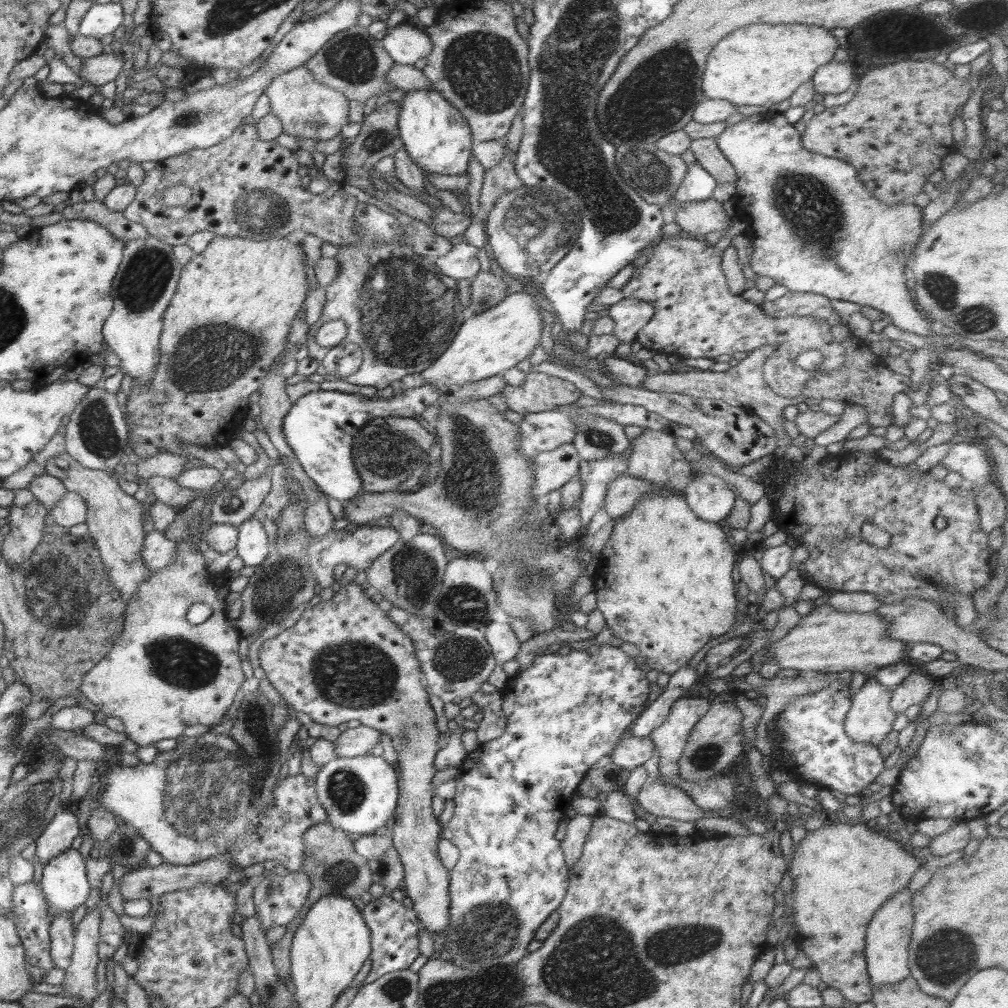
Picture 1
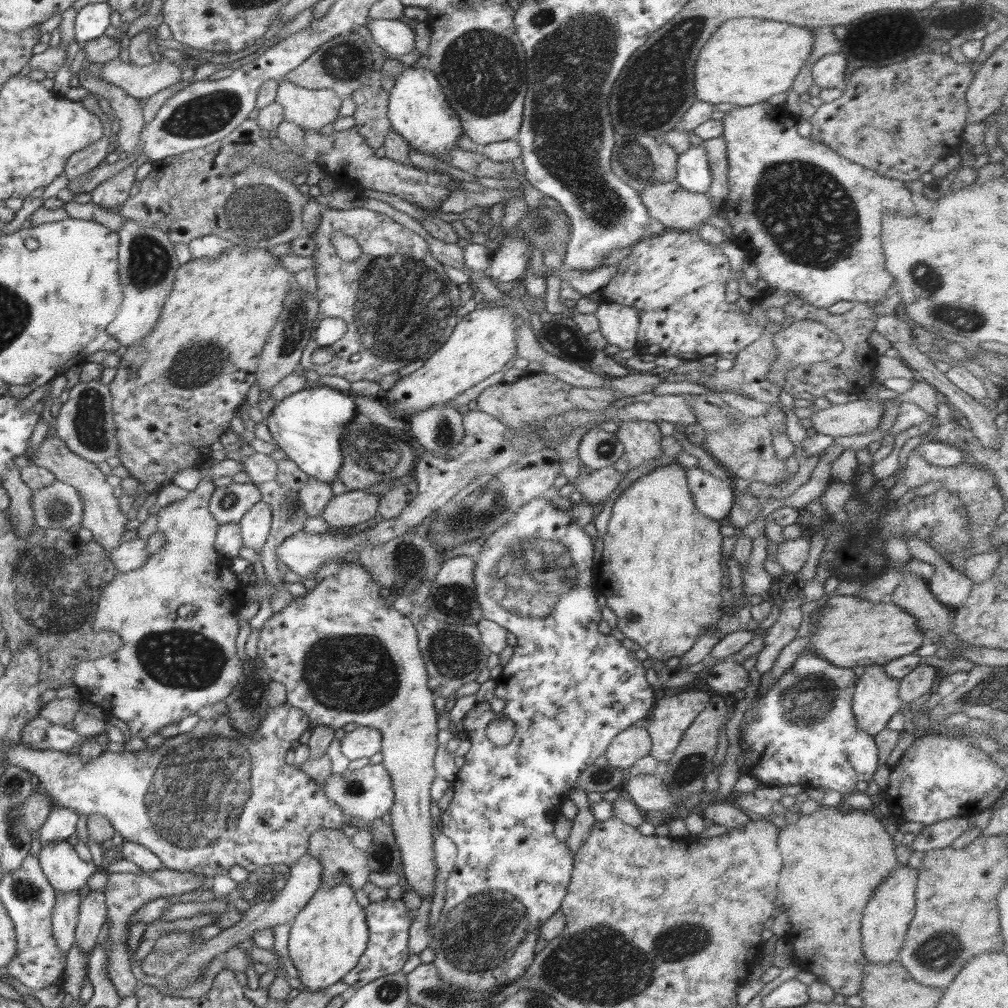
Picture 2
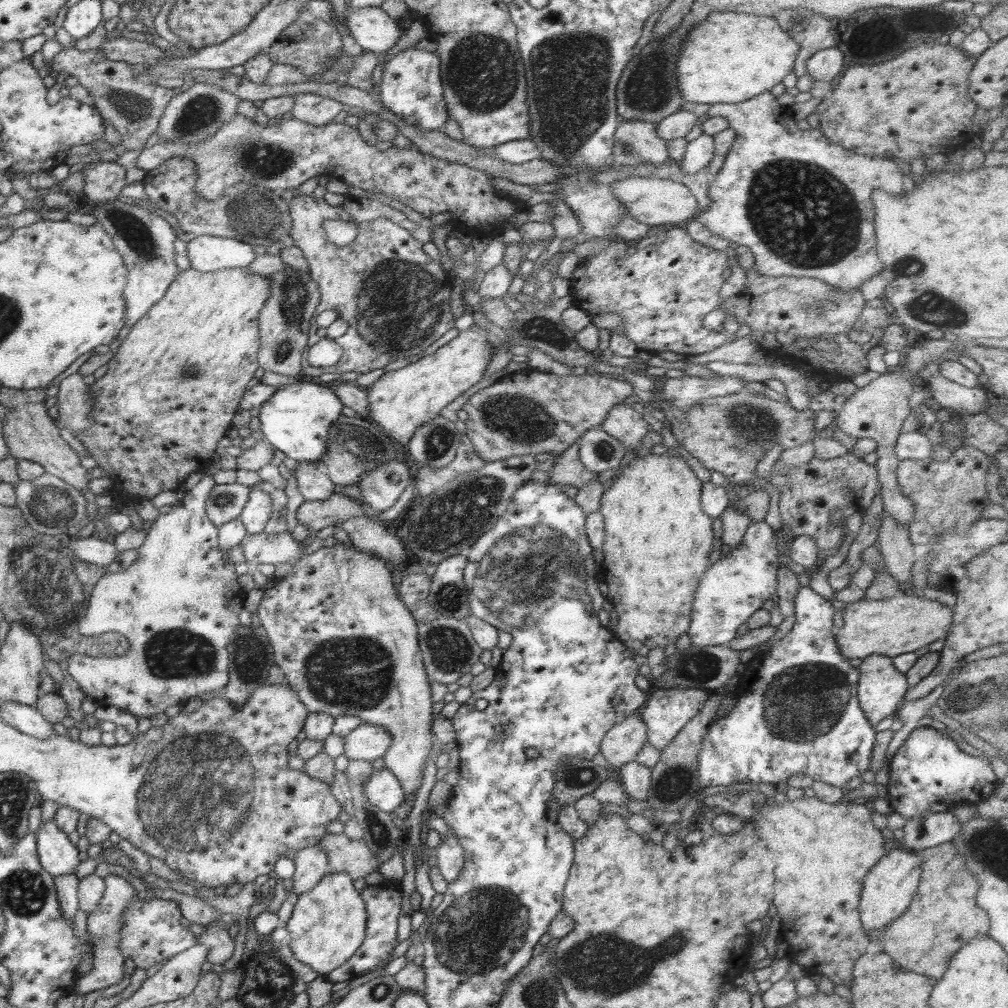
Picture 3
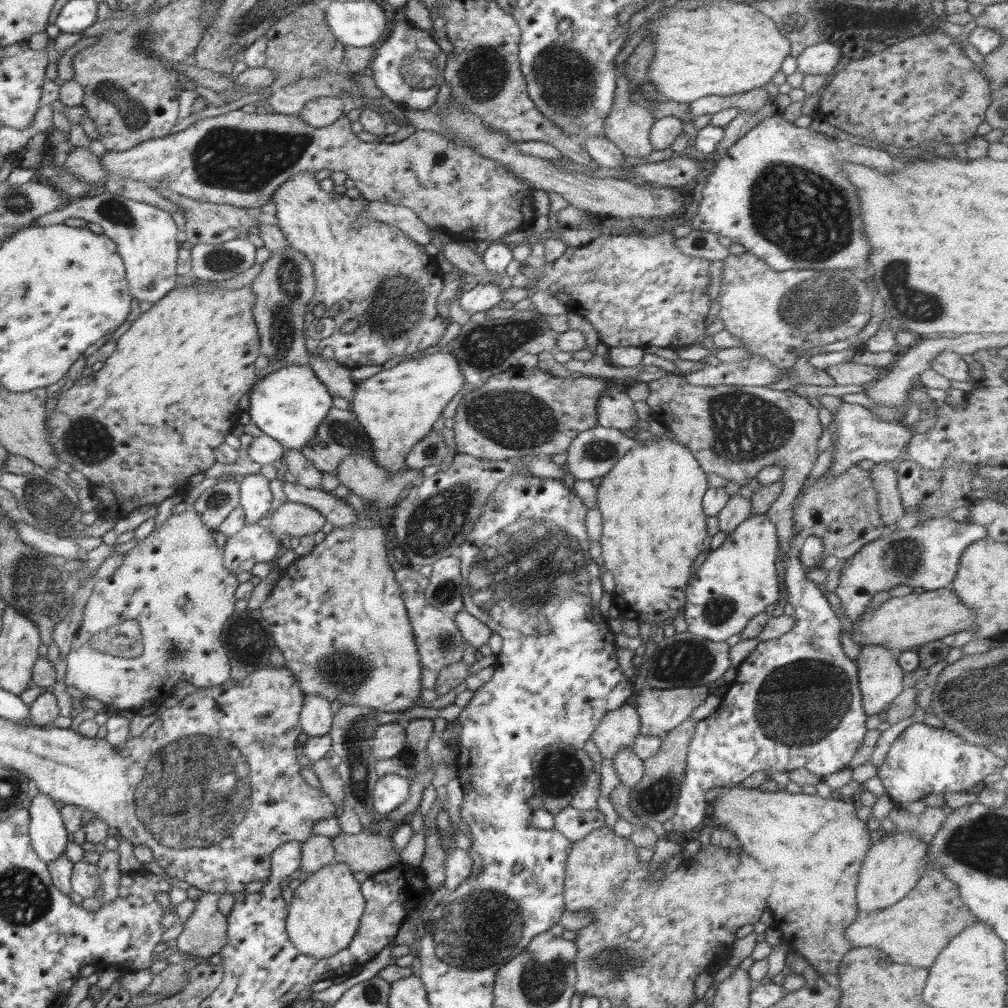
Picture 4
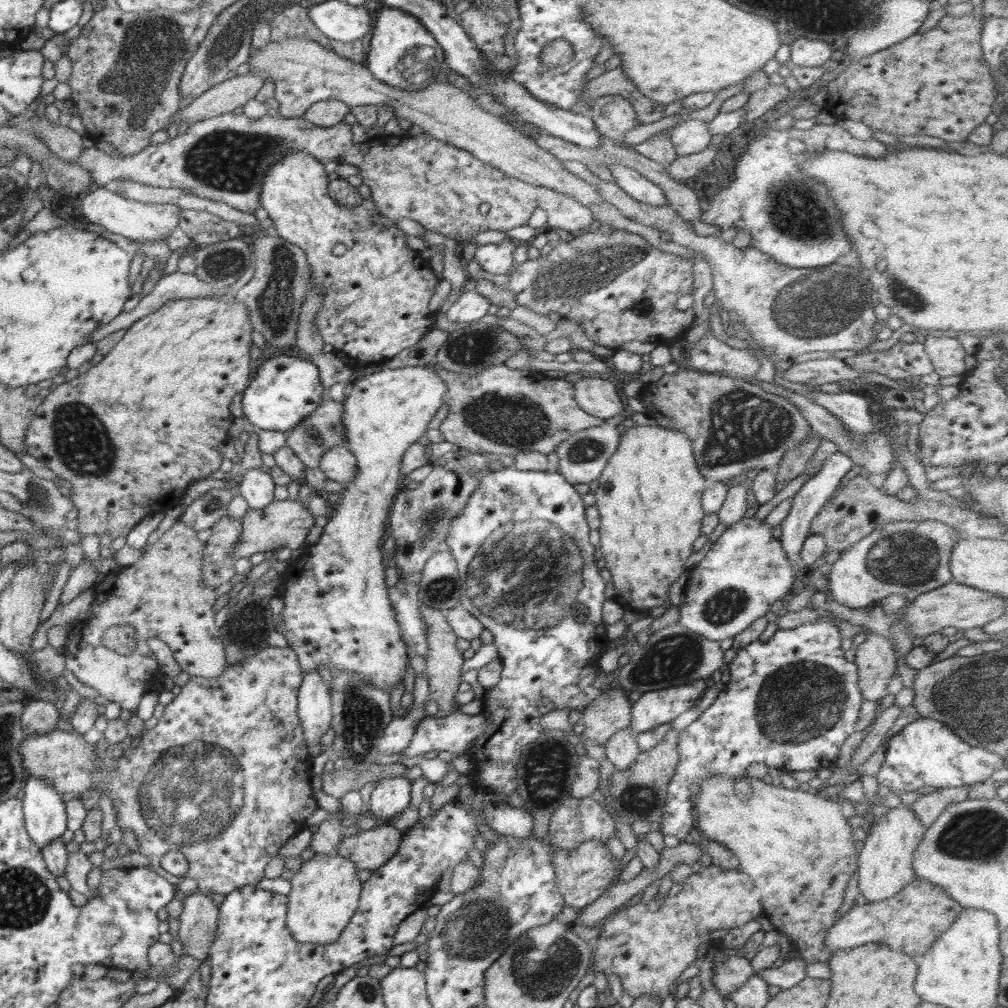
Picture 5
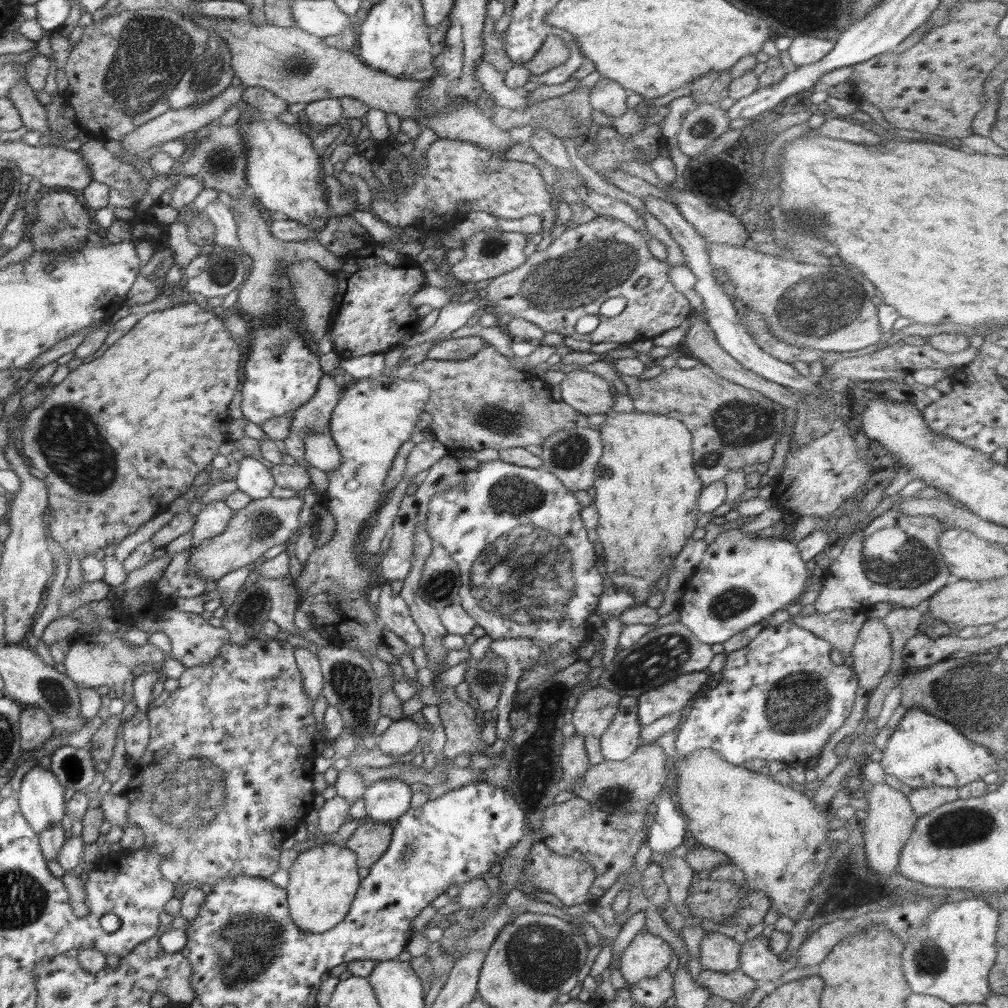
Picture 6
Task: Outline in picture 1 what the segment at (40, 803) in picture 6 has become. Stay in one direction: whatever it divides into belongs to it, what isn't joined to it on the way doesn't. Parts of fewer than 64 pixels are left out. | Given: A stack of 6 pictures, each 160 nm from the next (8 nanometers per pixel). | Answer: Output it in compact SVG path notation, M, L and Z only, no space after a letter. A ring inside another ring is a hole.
M78 849L62 851L44 865L40 884L51 922L60 914L73 914L91 892L85 858Z

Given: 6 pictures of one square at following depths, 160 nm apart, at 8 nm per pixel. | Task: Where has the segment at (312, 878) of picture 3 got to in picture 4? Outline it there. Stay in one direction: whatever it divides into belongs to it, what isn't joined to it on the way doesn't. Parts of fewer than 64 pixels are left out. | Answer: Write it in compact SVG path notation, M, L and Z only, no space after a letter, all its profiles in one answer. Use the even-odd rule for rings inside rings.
M313 835L304 842L301 849L302 876L312 874L323 866L336 862L335 850L332 847L332 837L324 835Z

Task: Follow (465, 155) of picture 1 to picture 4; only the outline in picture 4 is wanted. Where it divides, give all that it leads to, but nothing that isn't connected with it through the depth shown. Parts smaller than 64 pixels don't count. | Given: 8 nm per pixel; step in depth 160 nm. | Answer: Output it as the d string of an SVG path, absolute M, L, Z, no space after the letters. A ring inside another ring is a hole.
M398 14L392 31L377 45L375 57L371 62L376 87L382 90L384 96L401 108L418 110L428 110L436 104L436 94L445 82L446 66L447 54L440 49L430 32L412 27Z

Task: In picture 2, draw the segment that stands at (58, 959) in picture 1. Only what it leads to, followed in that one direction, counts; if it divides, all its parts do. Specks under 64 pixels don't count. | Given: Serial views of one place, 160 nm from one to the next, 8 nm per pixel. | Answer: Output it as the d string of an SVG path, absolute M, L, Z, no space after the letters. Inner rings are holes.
M57 894L52 912L52 932L60 950L67 956L75 943L75 928L79 921L79 907L82 897L79 894Z

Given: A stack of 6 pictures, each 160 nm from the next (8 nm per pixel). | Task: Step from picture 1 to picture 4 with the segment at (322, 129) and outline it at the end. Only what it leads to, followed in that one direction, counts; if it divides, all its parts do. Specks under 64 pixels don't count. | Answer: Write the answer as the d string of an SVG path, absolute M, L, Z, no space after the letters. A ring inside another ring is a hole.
M316 97L309 100L300 111L299 116L304 122L322 128L330 126L342 117L345 101L334 97Z

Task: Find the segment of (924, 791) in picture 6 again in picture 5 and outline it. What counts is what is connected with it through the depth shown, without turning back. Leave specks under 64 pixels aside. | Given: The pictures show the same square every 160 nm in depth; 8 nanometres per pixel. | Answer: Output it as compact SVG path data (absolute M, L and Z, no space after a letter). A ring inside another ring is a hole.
M970 786L940 788L936 792L920 796L908 808L918 818L920 824L927 829L938 820L938 816L941 816L946 807L953 803L967 800L968 790L970 790Z

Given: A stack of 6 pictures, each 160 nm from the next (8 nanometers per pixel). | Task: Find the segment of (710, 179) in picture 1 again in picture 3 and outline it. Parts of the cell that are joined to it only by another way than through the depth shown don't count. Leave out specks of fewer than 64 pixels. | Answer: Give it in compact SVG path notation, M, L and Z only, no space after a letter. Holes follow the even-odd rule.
M702 133L698 138L687 141L684 158L679 161L684 177L692 176L706 168L713 159L715 151L713 136Z

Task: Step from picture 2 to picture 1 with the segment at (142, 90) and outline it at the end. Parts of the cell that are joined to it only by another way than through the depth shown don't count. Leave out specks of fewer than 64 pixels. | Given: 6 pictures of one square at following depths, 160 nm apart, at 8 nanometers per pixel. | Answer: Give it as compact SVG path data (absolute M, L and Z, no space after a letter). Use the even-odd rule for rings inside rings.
M110 49L90 58L82 59L84 65L77 75L92 85L103 86L115 81L122 72L124 61L121 55L114 54Z

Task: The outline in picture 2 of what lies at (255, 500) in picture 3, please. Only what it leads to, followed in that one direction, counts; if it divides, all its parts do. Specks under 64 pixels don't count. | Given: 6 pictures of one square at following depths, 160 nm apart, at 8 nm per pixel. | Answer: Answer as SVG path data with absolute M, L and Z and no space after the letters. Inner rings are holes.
M264 501L254 503L239 520L243 545L261 555L271 529L271 506Z

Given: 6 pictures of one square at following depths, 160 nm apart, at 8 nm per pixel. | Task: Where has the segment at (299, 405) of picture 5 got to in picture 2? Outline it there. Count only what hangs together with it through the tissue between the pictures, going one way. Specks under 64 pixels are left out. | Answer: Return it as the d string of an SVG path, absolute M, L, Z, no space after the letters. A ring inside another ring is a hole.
M332 387L302 389L277 401L272 414L263 422L272 435L272 442L280 446L287 458L295 462L309 477L331 485L338 476L343 456L341 436L346 434L346 424L358 414L353 394Z

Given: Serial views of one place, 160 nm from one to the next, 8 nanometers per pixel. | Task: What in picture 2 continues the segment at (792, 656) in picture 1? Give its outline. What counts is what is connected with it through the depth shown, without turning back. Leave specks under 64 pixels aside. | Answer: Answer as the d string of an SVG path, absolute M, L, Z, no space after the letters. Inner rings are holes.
M833 594L820 609L822 617L818 621L818 631L808 647L834 666L884 665L916 652L927 641L916 618L892 602L873 603L860 596Z

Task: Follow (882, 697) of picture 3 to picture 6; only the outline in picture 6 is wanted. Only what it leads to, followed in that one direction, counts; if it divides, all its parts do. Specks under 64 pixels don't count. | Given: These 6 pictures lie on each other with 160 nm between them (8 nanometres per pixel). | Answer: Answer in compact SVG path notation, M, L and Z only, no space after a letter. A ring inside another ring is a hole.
M875 616L865 618L851 652L860 687L871 692L881 683L890 668L892 653L891 634L886 625Z

